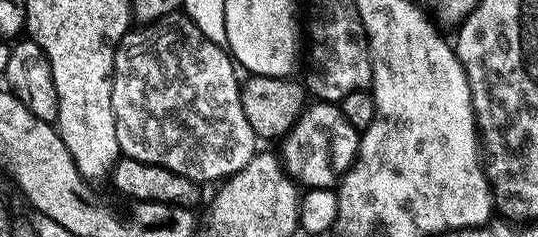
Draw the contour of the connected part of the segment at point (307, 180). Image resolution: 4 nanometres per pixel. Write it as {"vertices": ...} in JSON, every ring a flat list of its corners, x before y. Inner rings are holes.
{"vertices":[[313,103,295,122,292,131,285,134,283,144,285,146,279,149,279,153,286,173,305,187,333,187,357,160,359,130,347,123,340,104]]}

